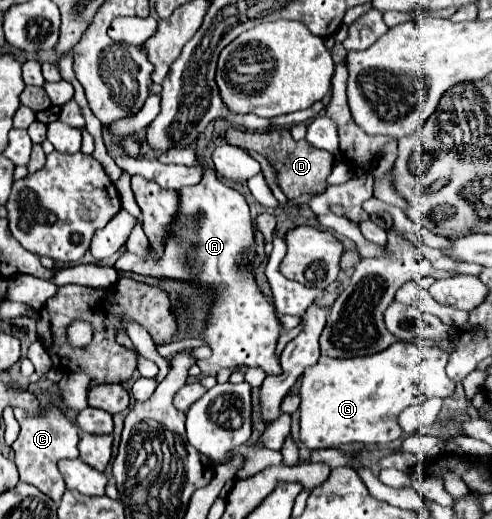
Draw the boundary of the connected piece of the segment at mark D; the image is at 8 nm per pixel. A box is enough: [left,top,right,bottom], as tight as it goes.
[226,127,334,199]

